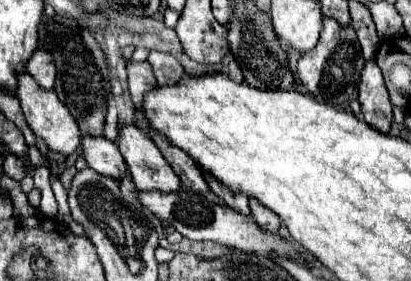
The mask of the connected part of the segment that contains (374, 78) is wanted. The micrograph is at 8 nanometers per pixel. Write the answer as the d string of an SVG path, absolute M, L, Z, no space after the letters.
M375 60L365 62L365 68L361 72L359 104L365 122L383 134L389 134L393 122L393 104L385 88L381 68Z

